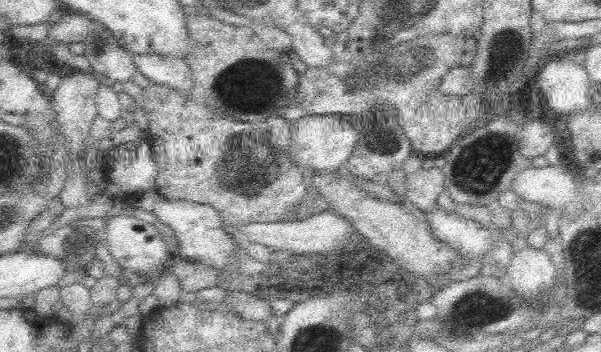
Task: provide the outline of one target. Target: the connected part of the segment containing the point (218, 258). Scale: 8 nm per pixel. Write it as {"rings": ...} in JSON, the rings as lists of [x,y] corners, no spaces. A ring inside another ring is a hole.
{"rings":[[[162,197],[154,204],[152,213],[158,218],[158,225],[162,228],[172,228],[166,231],[174,246],[173,251],[179,258],[224,270],[235,257],[237,248],[232,236],[222,226],[218,211],[212,205]]]}

